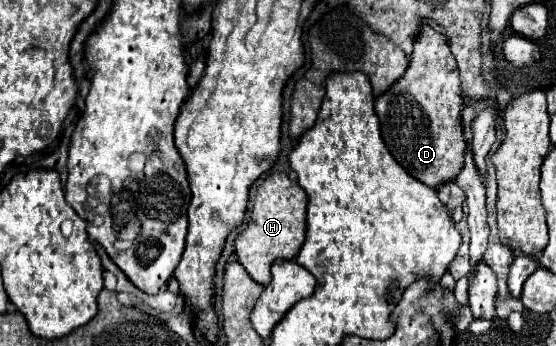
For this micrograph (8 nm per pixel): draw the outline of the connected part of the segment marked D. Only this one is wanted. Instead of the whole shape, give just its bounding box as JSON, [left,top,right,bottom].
[376,24,466,188]

